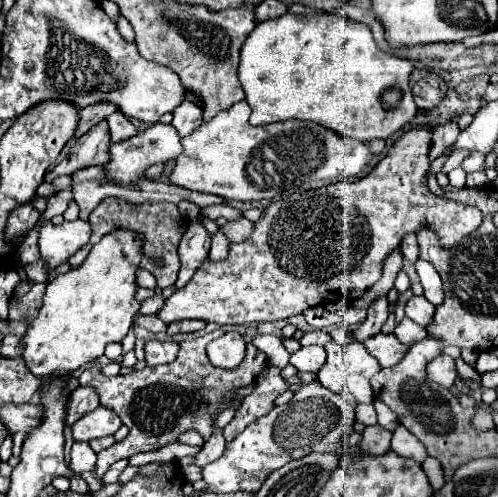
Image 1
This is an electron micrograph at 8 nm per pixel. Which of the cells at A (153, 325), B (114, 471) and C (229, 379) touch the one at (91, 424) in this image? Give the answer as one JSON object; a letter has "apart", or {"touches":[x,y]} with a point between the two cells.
{"A":"apart","B":"apart","C":{"touches":[113,411]}}

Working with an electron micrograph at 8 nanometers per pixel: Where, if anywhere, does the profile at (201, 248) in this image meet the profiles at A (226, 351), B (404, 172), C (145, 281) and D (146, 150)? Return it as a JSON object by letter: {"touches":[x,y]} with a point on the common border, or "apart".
{"A":"apart","B":{"touches":[192,275]},"C":"apart","D":"apart"}

